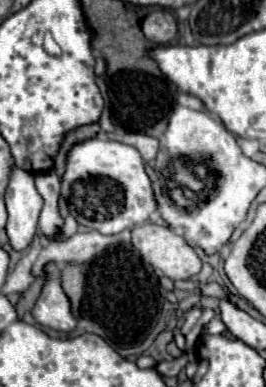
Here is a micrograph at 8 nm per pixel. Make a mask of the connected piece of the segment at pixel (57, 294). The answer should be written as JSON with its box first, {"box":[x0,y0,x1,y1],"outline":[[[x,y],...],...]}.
{"box":[31,263,77,333],"outline":[[[47,263],[43,267],[43,277],[45,277],[45,285],[41,289],[41,295],[35,307],[31,309],[33,319],[43,327],[51,327],[65,333],[73,331],[77,325],[77,319],[71,311],[71,301],[61,287],[59,267],[55,263]]]}

